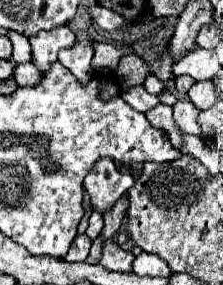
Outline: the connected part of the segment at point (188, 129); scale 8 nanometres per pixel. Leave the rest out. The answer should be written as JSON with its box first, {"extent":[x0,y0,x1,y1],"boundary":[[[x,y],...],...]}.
{"extent":[175,101,201,137],"boundary":[[[179,101],[175,105],[175,125],[183,135],[201,137],[201,127],[197,123],[199,109],[191,101]]]}

